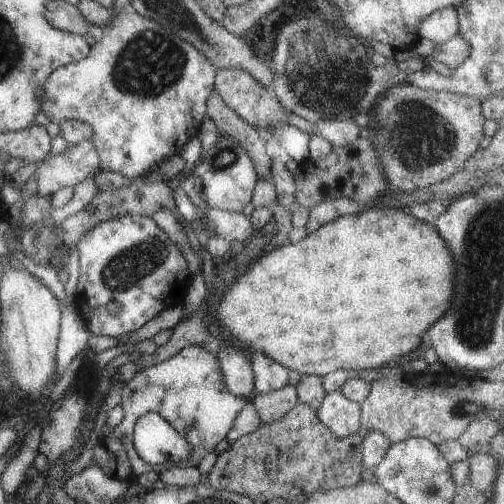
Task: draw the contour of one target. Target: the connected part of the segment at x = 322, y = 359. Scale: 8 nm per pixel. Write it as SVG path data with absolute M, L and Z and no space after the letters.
M377 204L366 206L357 214L343 215L335 220L330 220L311 232L305 238L295 243L286 243L273 250L263 252L249 266L241 272L233 282L225 287L221 300L217 302L213 318L221 328L229 332L230 342L241 342L252 352L263 352L267 358L277 364L281 364L287 370L295 370L299 375L317 375L319 377L329 374L334 370L343 369L353 375L357 370L365 368L381 368L391 360L399 359L401 356L414 350L419 344L424 343L423 334L429 330L431 324L435 324L449 308L451 292L453 292L453 272L457 266L453 266L451 252L445 246L445 242L439 238L433 227L429 227L413 216L405 214L399 207L380 206Z

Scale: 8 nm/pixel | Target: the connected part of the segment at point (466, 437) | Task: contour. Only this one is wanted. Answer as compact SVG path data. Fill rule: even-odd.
M481 416L481 418L473 420L456 439L465 450L488 454L489 440L500 430L501 427L495 420Z

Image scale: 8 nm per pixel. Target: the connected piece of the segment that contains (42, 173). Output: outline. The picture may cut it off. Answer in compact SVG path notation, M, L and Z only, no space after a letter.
M90 140L68 145L57 156L45 158L30 175L35 180L35 196L45 198L65 186L74 187L96 175L99 156Z

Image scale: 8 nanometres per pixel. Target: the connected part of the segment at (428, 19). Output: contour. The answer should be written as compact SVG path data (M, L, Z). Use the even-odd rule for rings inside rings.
M453 6L435 10L426 16L417 28L417 34L425 40L441 44L457 35L456 12Z

